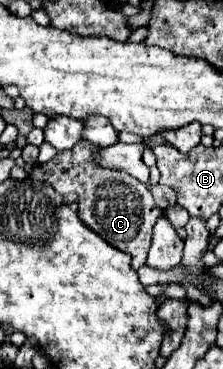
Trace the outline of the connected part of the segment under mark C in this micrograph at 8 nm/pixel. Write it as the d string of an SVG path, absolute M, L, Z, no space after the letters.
M82 140L72 150L58 152L50 162L36 164L28 178L34 182L50 184L62 196L64 204L76 200L80 220L100 238L104 238L110 246L128 252L132 256L132 268L138 270L146 262L152 242L152 228L162 216L162 210L156 206L152 192L146 188L146 184L122 170L110 170L100 166L94 158L98 152L100 146Z

